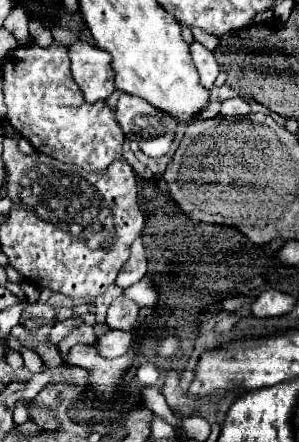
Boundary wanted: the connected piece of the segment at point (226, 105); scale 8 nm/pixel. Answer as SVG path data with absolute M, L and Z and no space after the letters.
M241 97L221 101L221 115L245 115L249 113L249 105Z

